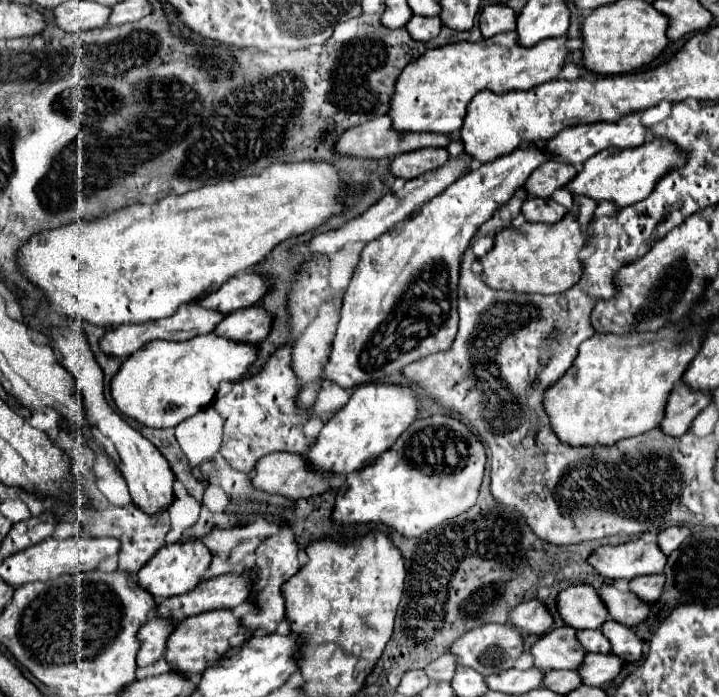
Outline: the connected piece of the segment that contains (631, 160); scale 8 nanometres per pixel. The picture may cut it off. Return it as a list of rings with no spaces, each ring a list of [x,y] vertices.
[[[647,141],[637,149],[605,149],[605,153],[593,155],[583,171],[567,185],[567,189],[575,195],[585,195],[595,201],[615,201],[619,205],[631,205],[645,199],[657,181],[661,181],[665,169],[673,169],[673,165],[681,165],[685,161],[685,153],[681,149],[673,149],[669,141]]]

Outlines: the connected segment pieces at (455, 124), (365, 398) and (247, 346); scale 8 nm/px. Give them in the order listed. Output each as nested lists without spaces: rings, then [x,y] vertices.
[[[499,33],[491,39],[477,43],[459,41],[439,49],[429,49],[417,61],[409,63],[395,85],[391,99],[391,119],[397,131],[433,131],[455,133],[461,129],[467,105],[471,97],[483,89],[493,93],[507,93],[519,89],[531,89],[549,79],[557,79],[569,57],[567,37],[553,37],[533,45],[533,49],[521,49],[517,45],[517,33]]]
[[[389,383],[361,385],[353,391],[349,403],[323,425],[317,443],[305,457],[315,471],[351,473],[363,469],[397,441],[397,437],[417,419],[419,411],[421,411],[419,395],[407,385]]]
[[[215,333],[197,335],[181,343],[151,341],[123,361],[111,381],[111,397],[123,415],[147,427],[175,427],[185,421],[185,417],[207,407],[221,381],[241,379],[257,361],[257,353],[257,343],[239,343]]]

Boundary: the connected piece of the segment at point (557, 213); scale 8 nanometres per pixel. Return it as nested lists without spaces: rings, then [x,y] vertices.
[[[527,199],[523,203],[523,215],[527,221],[535,223],[557,223],[565,217],[565,207],[553,199]]]

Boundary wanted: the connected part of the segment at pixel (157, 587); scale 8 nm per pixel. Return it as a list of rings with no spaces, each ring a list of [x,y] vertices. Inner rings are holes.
[[[187,539],[187,541],[177,541],[177,543],[167,543],[161,547],[153,559],[137,573],[137,581],[141,587],[145,587],[151,595],[155,597],[173,597],[173,595],[183,595],[191,591],[205,575],[205,571],[211,565],[213,555],[205,547],[201,539]]]

